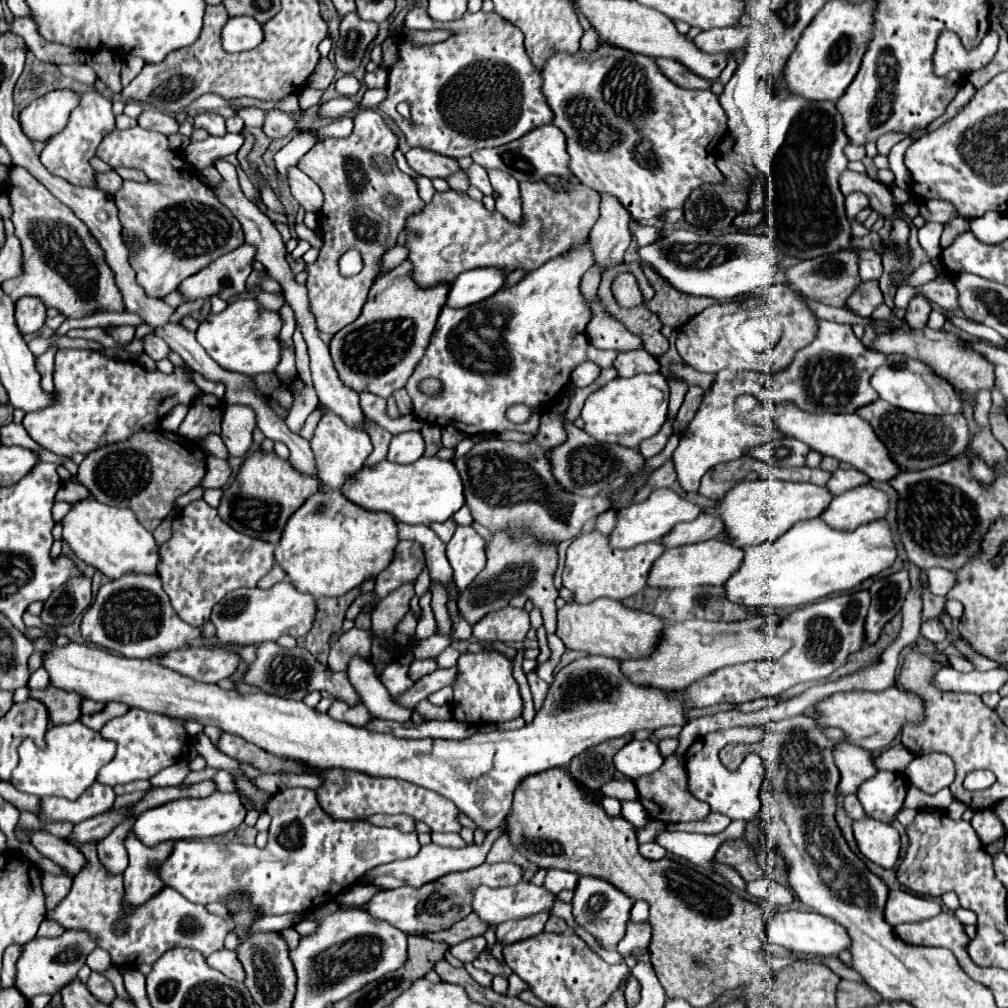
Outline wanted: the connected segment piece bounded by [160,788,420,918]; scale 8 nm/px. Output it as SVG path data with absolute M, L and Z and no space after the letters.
M286 788L274 794L266 808L272 816L268 844L258 850L256 846L242 846L242 844L214 844L214 842L194 842L194 840L180 840L176 842L172 856L162 864L162 880L164 884L176 888L184 898L196 904L210 904L210 902L230 902L232 896L238 896L242 902L248 902L254 918L264 916L280 916L280 914L294 914L304 912L310 908L318 908L320 904L328 902L330 897L336 896L347 887L354 886L360 874L376 868L378 864L386 864L392 860L402 860L416 856L420 850L416 832L404 834L396 828L374 826L366 820L334 820L328 816L316 792L310 788Z

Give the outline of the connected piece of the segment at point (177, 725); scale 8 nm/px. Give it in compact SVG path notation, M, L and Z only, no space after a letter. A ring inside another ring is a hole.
M132 708L132 710L128 710L128 714L106 722L104 728L100 730L100 734L108 740L116 740L116 744L118 744L116 756L112 758L112 762L106 764L98 772L98 782L110 784L110 786L128 784L134 780L150 780L160 770L182 760L182 750L184 750L186 742L190 740L188 732L184 728L184 720L144 712L138 708Z

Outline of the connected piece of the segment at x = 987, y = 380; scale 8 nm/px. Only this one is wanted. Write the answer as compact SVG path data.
M898 328L898 330L888 330L876 336L876 340L872 342L870 350L874 352L882 352L882 354L904 354L912 360L920 360L926 366L930 366L940 378L944 378L948 384L952 384L952 388L956 390L956 396L962 402L962 414L964 414L970 432L972 435L976 433L976 424L973 418L974 408L972 404L966 400L966 394L976 396L980 390L992 390L994 386L994 376L992 376L992 364L988 364L988 360L984 360L984 356L976 356L976 352L968 352L966 348L960 348L960 338L948 330L932 330L932 328Z

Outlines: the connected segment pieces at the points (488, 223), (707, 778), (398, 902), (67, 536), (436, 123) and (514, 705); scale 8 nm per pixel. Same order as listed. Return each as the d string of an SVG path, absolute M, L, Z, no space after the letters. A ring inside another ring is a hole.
M542 180L542 182L524 182L524 184L519 184L519 186L520 194L522 194L522 212L524 212L520 224L508 222L500 212L496 212L496 210L490 212L490 210L484 208L482 202L476 202L476 200L472 200L468 194L462 194L462 192L456 192L456 190L436 192L436 196L438 196L436 206L434 206L434 200L432 200L432 204L426 204L424 210L420 210L420 212L416 212L416 214L410 214L410 216L406 218L406 230L408 230L406 248L408 248L408 260L410 260L410 264L412 264L412 280L414 280L420 288L434 288L434 286L438 286L438 284L452 284L458 274L462 274L462 272L466 272L466 270L472 270L472 268L500 268L500 270L504 270L504 272L508 272L508 274L514 272L514 270L524 270L524 272L528 274L528 272L532 272L532 270L540 268L542 264L546 264L548 260L552 260L552 258L556 258L556 256L562 256L562 254L568 254L572 248L582 246L582 244L588 242L588 234L590 234L592 226L596 224L596 220L598 220L598 216L600 216L600 194L598 194L596 190L592 190L592 188L588 188L588 186L580 184L580 182L576 182L576 184L574 184L574 182L572 182L572 184L568 182L564 190L556 190L556 188L552 188L550 184L546 184L544 180Z
M736 726L730 730L716 730L704 736L702 742L702 750L698 750L696 746L692 746L692 750L688 750L688 758L686 758L686 774L688 774L688 790L694 798L708 802L712 812L722 812L732 820L756 820L760 814L760 786L764 780L764 762L760 754L748 754L742 764L738 766L738 770L728 770L722 760L720 760L720 750L730 744L730 742L760 742L764 740L766 730L764 726Z
M480 864L472 870L464 872L450 872L434 882L428 882L420 888L412 886L402 886L394 890L384 890L378 892L370 902L368 902L368 912L380 920L386 920L400 928L406 934L430 934L430 932L440 932L448 930L452 924L460 922L472 912L472 892L478 886L490 886L490 888L504 888L504 886L514 886L522 880L522 872L516 864Z
M98 500L76 502L66 514L62 538L70 544L74 556L86 564L92 564L108 580L118 580L126 574L148 574L152 576L160 564L158 544L138 520L130 508L112 508Z
M412 8L406 16L406 26L416 30L442 28L454 32L454 36L450 36L448 40L432 46L412 46L406 40L400 40L398 44L400 58L388 72L388 98L378 108L396 122L408 146L420 146L442 156L460 158L470 156L480 148L508 144L538 126L554 122L552 108L542 94L542 76L532 66L524 48L524 34L514 24L500 20L500 16L494 16L494 12L466 12L460 20L442 24L432 20L426 8ZM400 102L410 104L410 120L396 112L396 104Z
M474 652L462 654L458 660L460 676L454 688L452 714L456 720L472 722L472 724L494 724L508 722L522 716L524 702L518 690L518 682L512 674L512 662L500 652Z

